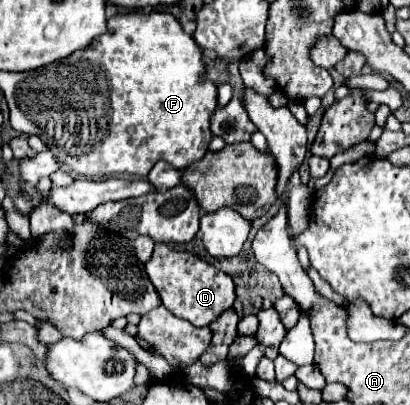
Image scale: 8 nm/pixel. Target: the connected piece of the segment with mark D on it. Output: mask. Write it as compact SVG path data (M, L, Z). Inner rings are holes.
M156 244L152 258L144 268L148 278L154 282L162 304L172 314L192 322L194 326L212 324L224 310L230 310L236 300L232 278L186 250L172 250L166 244Z

